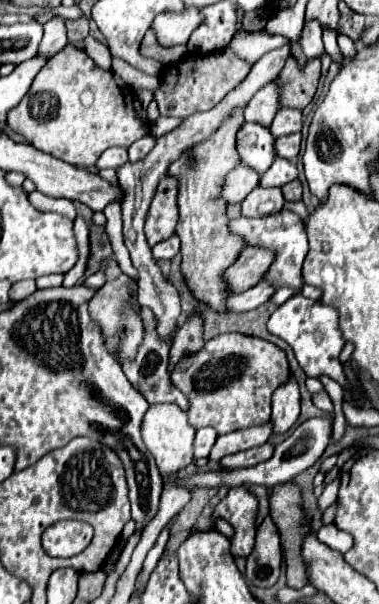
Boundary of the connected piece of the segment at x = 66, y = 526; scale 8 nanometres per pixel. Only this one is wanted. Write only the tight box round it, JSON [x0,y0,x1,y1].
[43,521,91,557]

